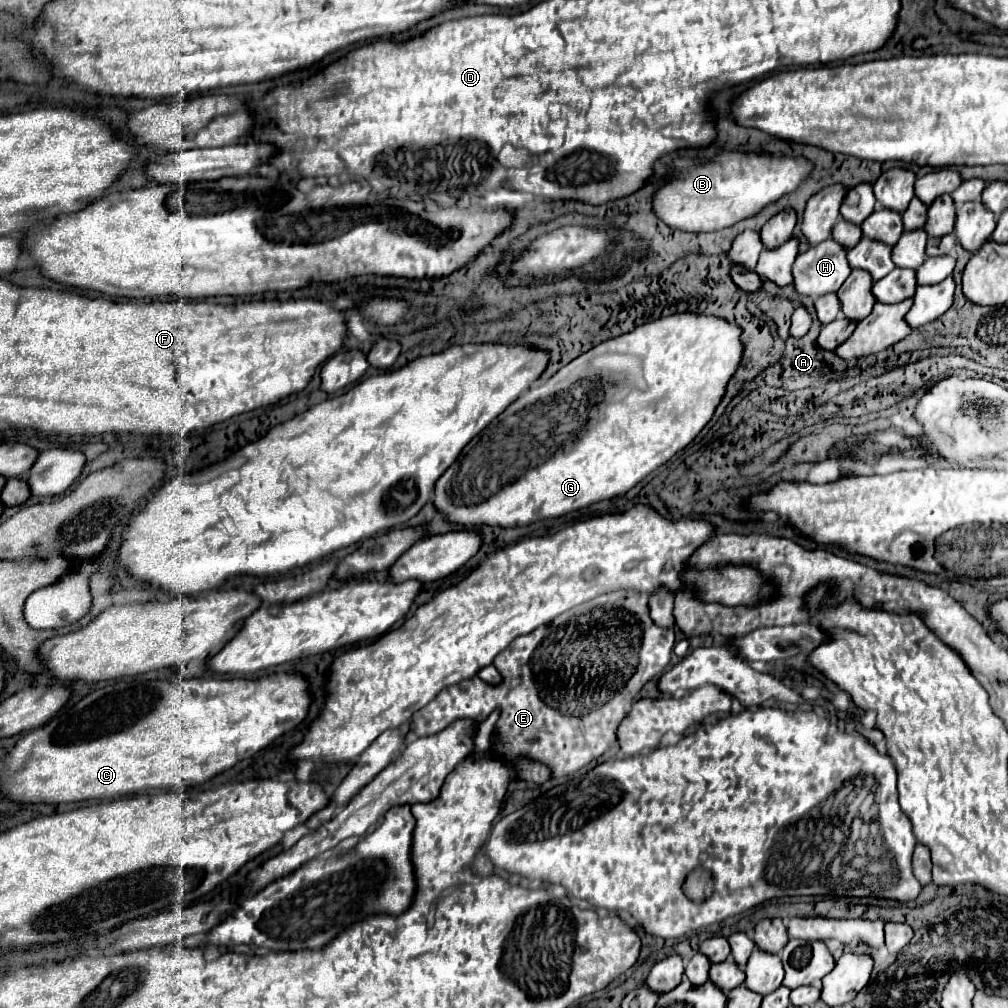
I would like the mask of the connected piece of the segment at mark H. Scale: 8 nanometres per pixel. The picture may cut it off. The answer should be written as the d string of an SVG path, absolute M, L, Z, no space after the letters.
M829 238L817 246L811 246L807 252L799 254L793 266L797 292L809 296L837 292L851 274L847 250L849 248Z

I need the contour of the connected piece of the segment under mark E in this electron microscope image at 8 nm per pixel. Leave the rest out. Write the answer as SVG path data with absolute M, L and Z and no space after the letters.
M613 592L599 596L591 602L571 608L563 616L555 618L555 622L541 626L527 636L515 638L501 654L497 654L493 662L503 678L499 684L487 684L475 676L455 686L443 688L433 702L413 714L413 734L431 736L459 718L483 722L495 708L499 708L501 718L497 720L493 738L499 738L499 742L495 742L495 752L505 762L513 764L517 756L527 756L547 764L555 778L569 776L591 760L599 758L605 750L609 750L611 744L615 744L619 722L625 718L643 684L649 678L663 674L671 660L673 644L675 632L671 628L661 628L651 620L647 594Z

